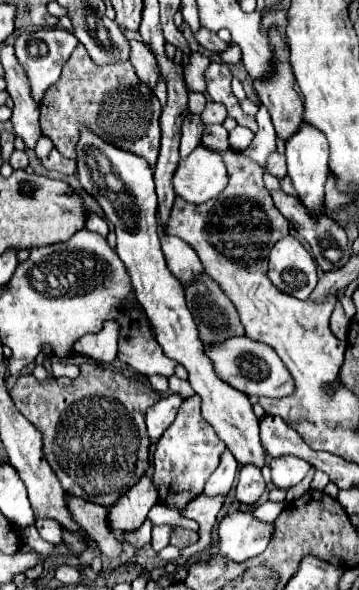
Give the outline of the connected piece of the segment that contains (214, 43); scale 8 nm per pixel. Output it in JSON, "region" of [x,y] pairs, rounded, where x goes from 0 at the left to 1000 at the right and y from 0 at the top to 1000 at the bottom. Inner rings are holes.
{"region":[[[557,47],[557,51],[540,58],[540,64],[546,64],[546,71],[552,71],[557,78],[568,78],[574,85],[591,85],[591,88],[618,88],[618,85],[630,85],[635,78],[652,75],[652,71],[624,71],[624,68],[613,68],[602,54],[585,54],[585,51],[574,51],[574,47]]]}

